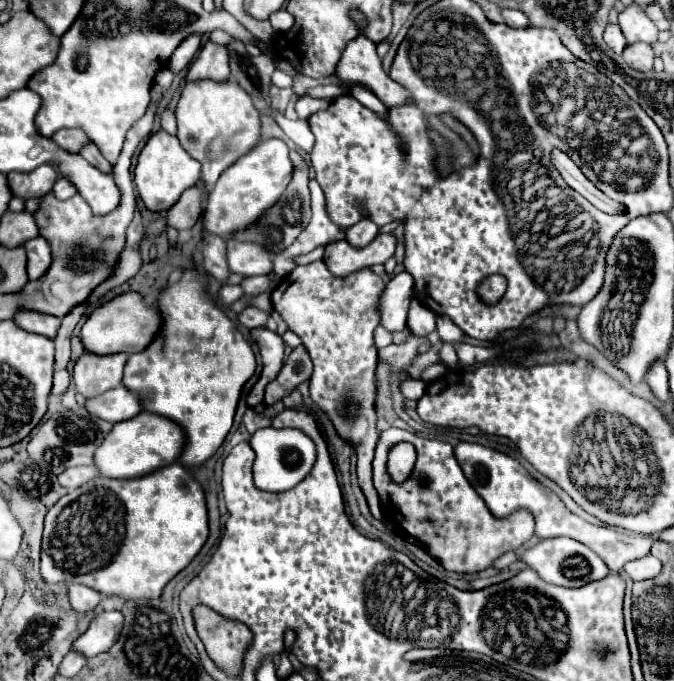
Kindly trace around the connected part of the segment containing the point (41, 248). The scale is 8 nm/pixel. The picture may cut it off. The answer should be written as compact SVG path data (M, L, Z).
M36 237L36 239L30 239L28 243L24 243L24 247L28 253L28 277L32 281L36 281L48 271L50 263L52 263L50 243L44 241L42 237Z

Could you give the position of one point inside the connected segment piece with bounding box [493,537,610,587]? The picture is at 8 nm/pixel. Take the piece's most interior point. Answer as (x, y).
(564, 562)

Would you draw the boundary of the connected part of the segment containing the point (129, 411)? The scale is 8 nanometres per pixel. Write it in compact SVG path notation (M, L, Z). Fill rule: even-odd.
M120 385L116 389L106 391L100 397L88 399L86 401L86 409L90 413L98 415L104 421L118 423L118 421L132 419L136 413L140 413L142 411L142 403L140 403L138 395L134 395L124 385Z

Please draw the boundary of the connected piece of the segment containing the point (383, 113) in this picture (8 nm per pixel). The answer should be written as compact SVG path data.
M352 87L352 95L364 105L364 107L368 107L370 111L376 111L376 115L378 117L388 117L388 111L386 111L386 107L380 103L380 99L374 95L374 93L370 93L370 91L366 91L364 87Z

